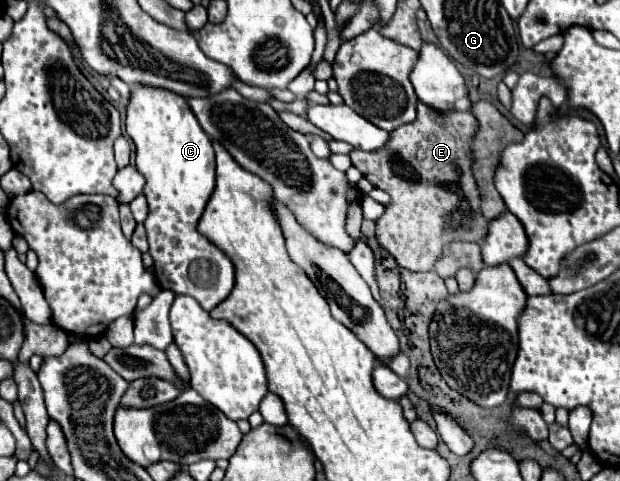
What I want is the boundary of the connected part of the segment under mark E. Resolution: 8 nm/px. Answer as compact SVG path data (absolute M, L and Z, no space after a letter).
M417 101L415 123L393 129L383 151L353 149L349 153L351 163L363 177L391 197L385 213L375 221L375 237L401 267L409 271L431 271L443 245L453 239L483 243L487 237L489 221L479 215L481 199L471 175L471 137L475 129L477 119L469 111L441 113Z

